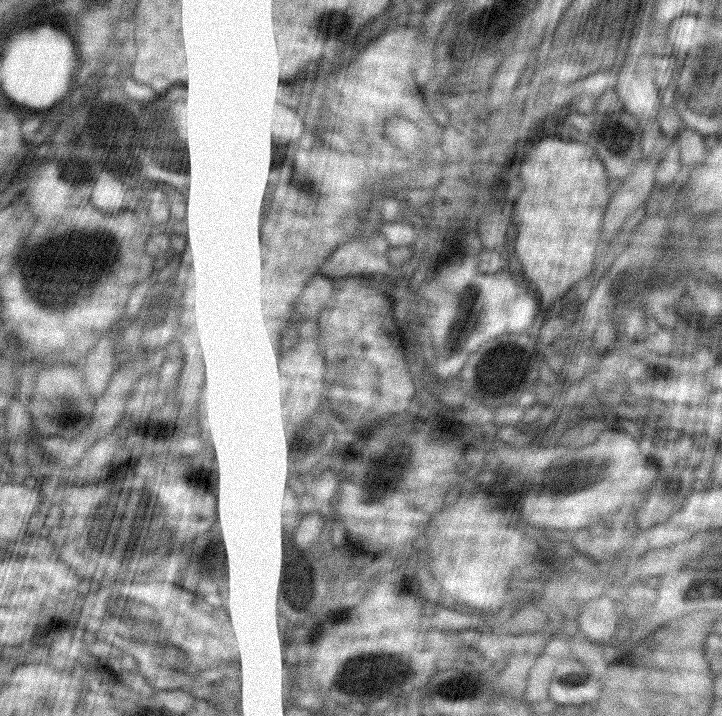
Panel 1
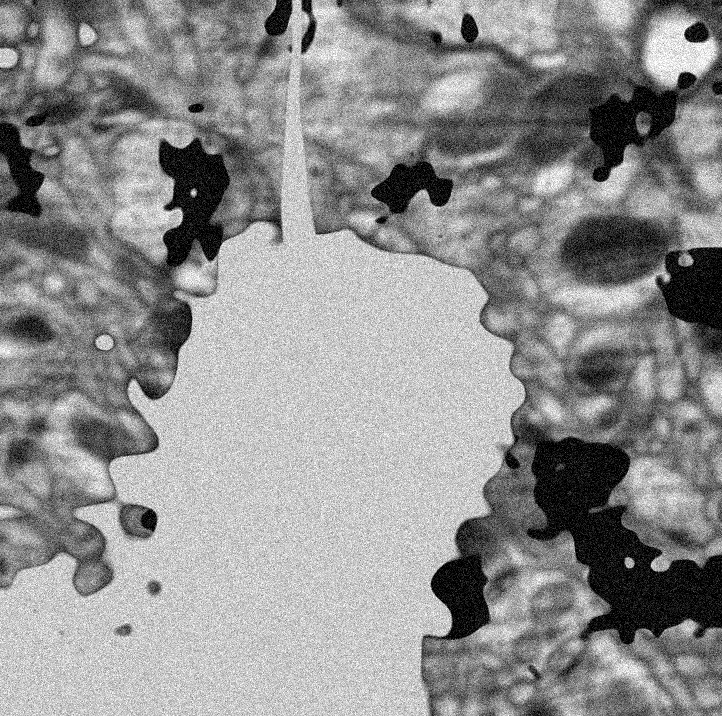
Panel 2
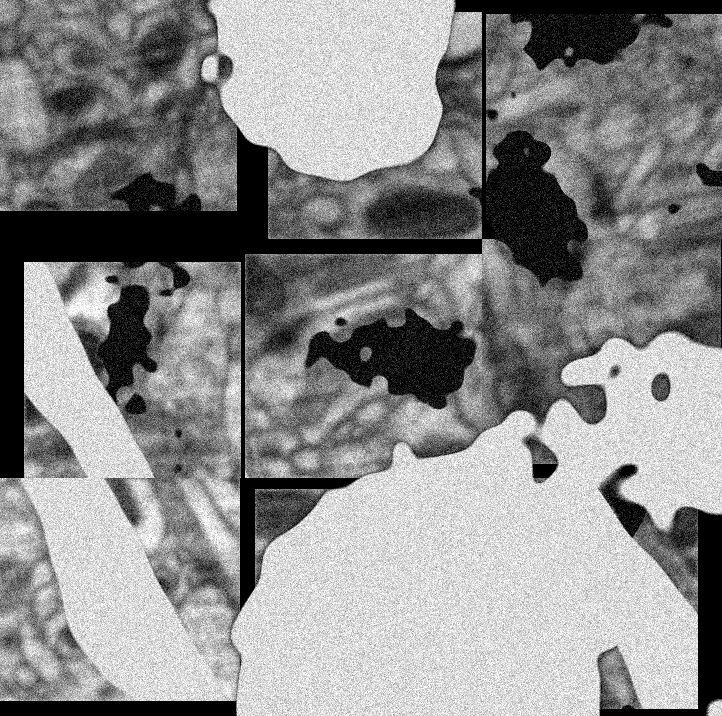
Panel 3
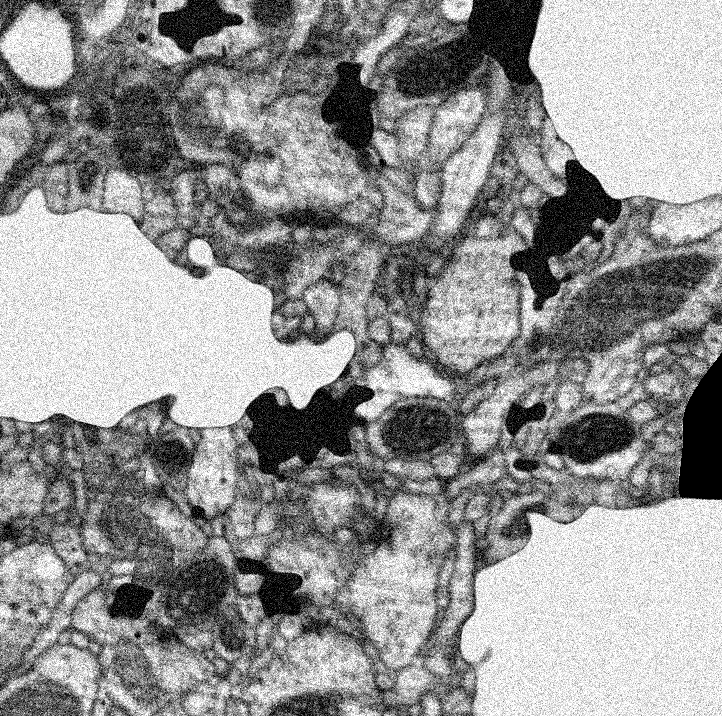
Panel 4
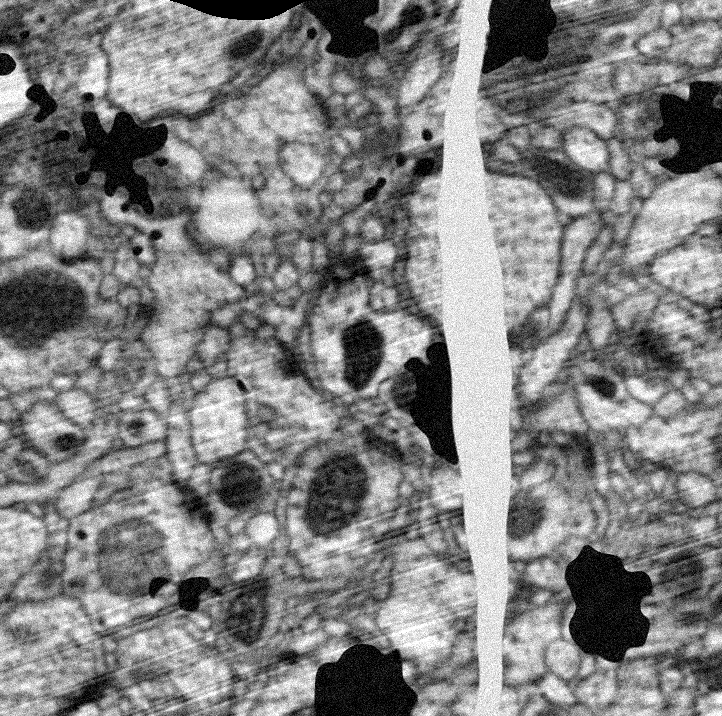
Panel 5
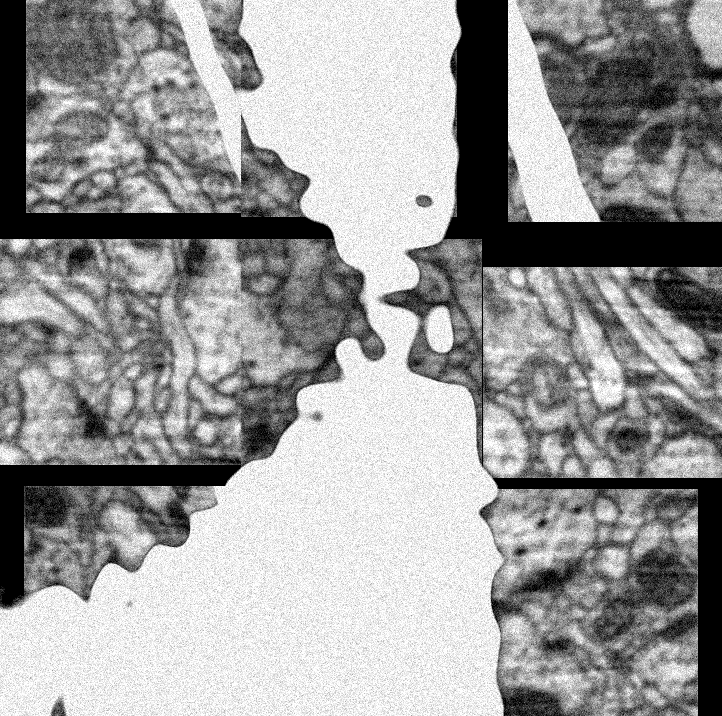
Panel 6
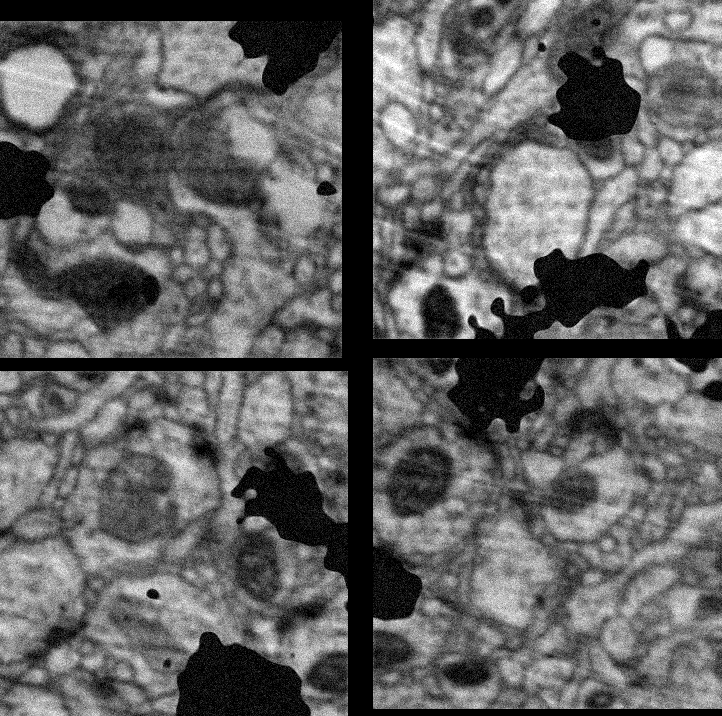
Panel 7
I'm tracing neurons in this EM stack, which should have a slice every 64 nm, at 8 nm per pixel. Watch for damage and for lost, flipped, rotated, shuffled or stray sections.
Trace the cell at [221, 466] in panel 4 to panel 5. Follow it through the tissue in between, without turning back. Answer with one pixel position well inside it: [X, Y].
[219, 422]

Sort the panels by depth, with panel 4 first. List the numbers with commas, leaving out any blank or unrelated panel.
4, 3, 6, 2, 1, 7, 5

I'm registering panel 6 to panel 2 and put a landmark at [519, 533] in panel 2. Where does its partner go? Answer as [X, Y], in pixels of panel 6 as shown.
[50, 59]

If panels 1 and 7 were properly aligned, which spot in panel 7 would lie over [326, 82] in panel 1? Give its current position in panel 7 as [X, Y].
[303, 91]

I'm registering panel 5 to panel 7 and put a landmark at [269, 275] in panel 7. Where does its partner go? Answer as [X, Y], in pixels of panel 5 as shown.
[204, 279]

